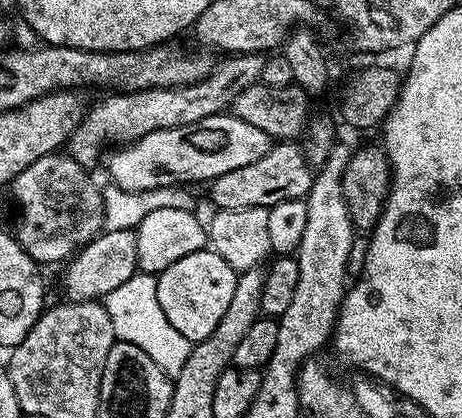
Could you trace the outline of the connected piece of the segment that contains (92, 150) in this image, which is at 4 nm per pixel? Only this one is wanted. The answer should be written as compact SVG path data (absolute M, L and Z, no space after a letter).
M260 54L229 55L214 66L213 72L203 81L183 85L182 87L152 87L142 91L123 91L106 94L102 103L97 103L86 110L83 121L71 133L67 142L67 154L81 167L93 169L101 155L105 143L124 145L133 143L147 133L159 129L179 129L183 125L195 125L203 117L220 115L232 108L235 97L243 93L252 83L260 80L265 59Z

